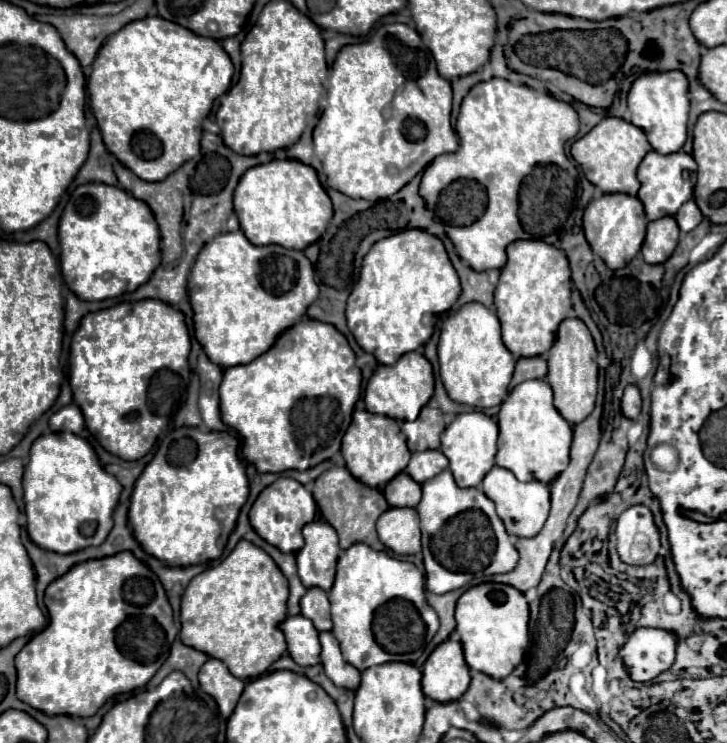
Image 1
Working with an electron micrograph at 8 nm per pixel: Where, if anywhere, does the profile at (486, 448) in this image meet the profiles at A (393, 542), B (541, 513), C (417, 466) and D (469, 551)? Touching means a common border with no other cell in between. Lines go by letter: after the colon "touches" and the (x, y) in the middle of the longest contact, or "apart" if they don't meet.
A: apart
B: touches (486, 474)
C: touches (445, 456)
D: touches (456, 482)

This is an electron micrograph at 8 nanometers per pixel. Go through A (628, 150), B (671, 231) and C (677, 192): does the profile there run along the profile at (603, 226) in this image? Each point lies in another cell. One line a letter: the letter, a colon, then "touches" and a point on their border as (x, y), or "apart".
A: touches (619, 192)
B: touches (644, 237)
C: touches (642, 207)

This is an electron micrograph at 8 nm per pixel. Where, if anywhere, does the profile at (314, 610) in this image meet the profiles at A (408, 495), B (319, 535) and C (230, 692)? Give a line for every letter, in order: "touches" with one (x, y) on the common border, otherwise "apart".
A: apart
B: touches (318, 587)
C: apart

